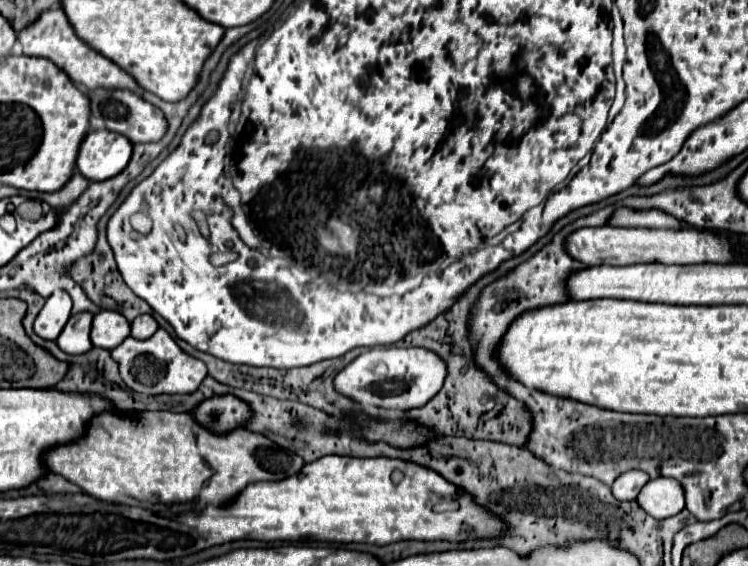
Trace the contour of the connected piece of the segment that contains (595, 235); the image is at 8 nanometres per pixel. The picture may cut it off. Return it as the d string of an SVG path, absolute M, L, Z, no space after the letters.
M584 227L570 233L564 241L564 251L588 267L594 265L634 265L634 263L664 263L664 265L690 265L690 263L728 263L732 247L718 235L706 231L664 231L664 229L628 229L628 227Z

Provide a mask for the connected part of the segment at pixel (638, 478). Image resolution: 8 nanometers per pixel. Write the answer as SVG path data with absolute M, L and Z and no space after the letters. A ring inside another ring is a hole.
M626 471L612 483L612 495L620 501L634 501L640 489L650 481L650 477L644 471Z

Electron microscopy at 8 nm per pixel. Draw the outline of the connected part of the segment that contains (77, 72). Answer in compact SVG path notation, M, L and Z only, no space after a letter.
M62 9L44 11L36 23L32 23L22 33L18 33L18 41L24 47L24 55L50 59L64 73L68 73L68 77L74 83L78 83L80 87L86 87L90 91L92 89L106 89L106 91L128 89L128 91L134 91L138 95L144 93L144 89L140 85L136 85L136 79L132 79L132 75L128 75L126 71L120 71L120 67L116 67L116 63L112 63L108 57L100 55L88 43L84 43L82 39L78 39L72 23L68 21L68 17L64 15Z

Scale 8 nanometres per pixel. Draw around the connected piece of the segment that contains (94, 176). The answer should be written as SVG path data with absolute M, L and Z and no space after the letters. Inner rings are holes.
M90 131L78 153L78 171L88 181L102 181L120 175L132 159L132 143L112 131Z

